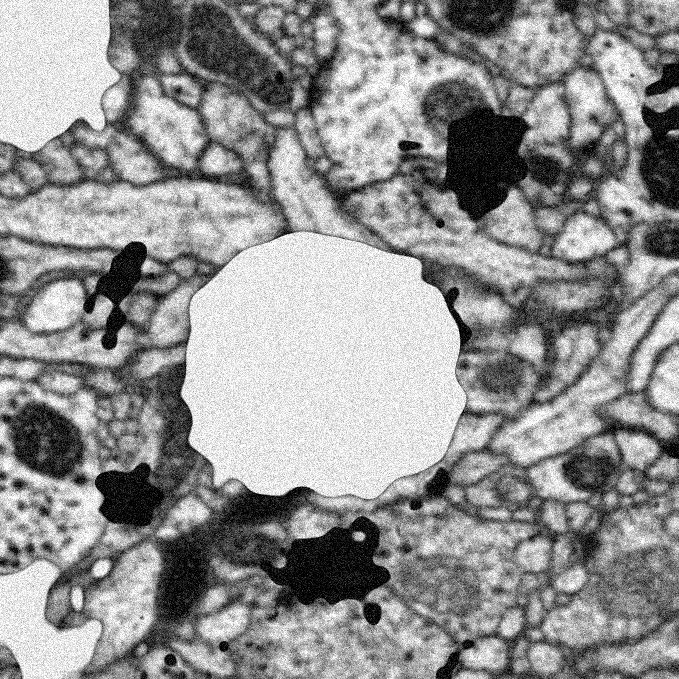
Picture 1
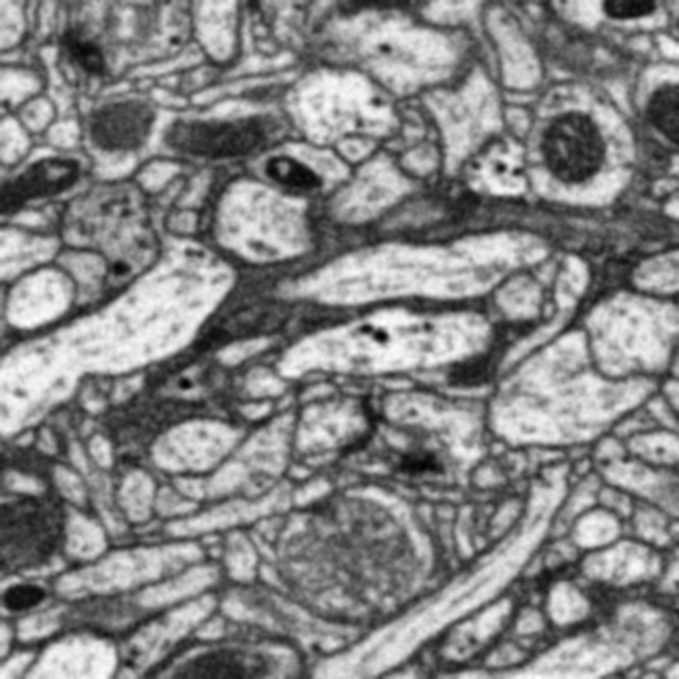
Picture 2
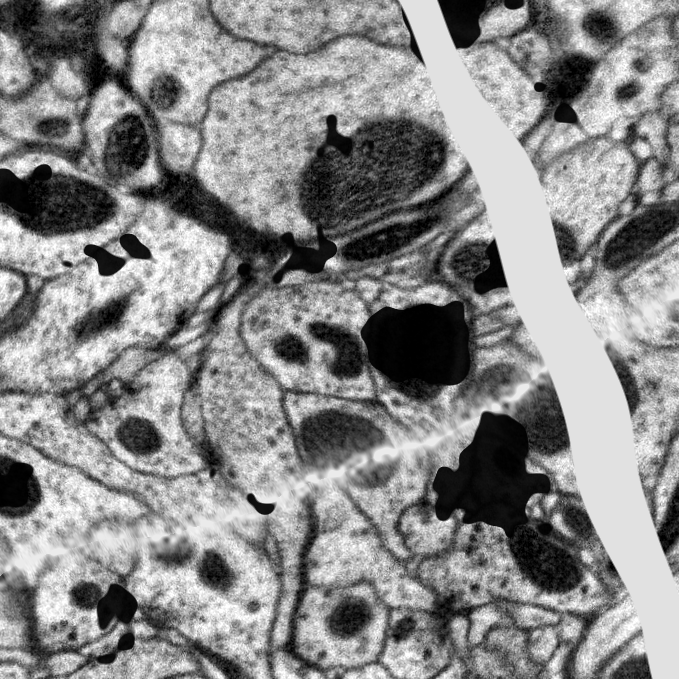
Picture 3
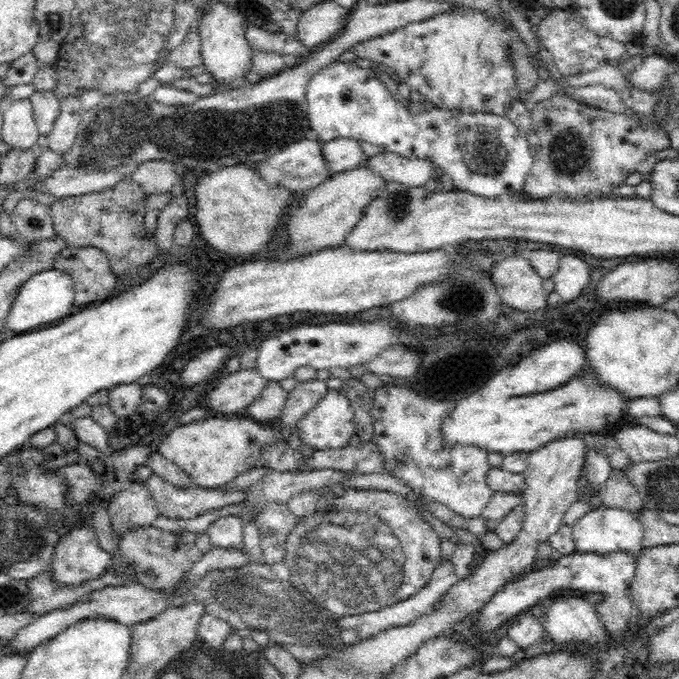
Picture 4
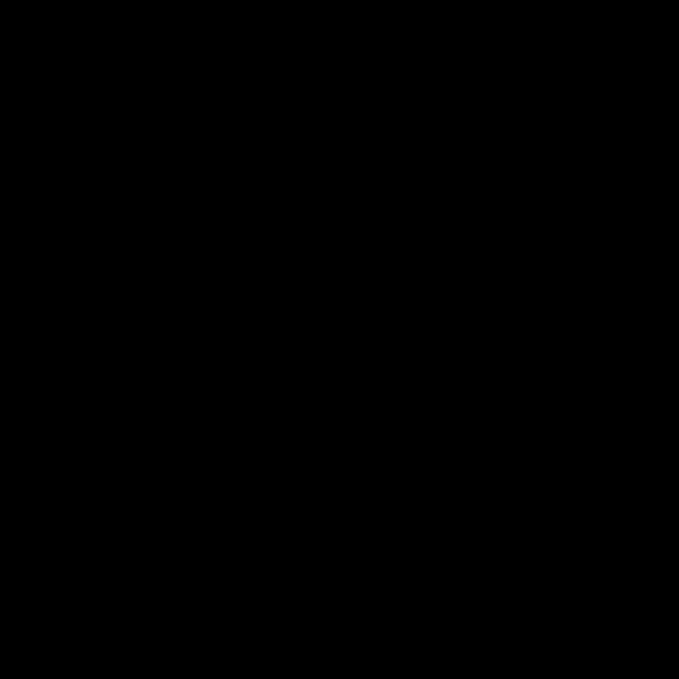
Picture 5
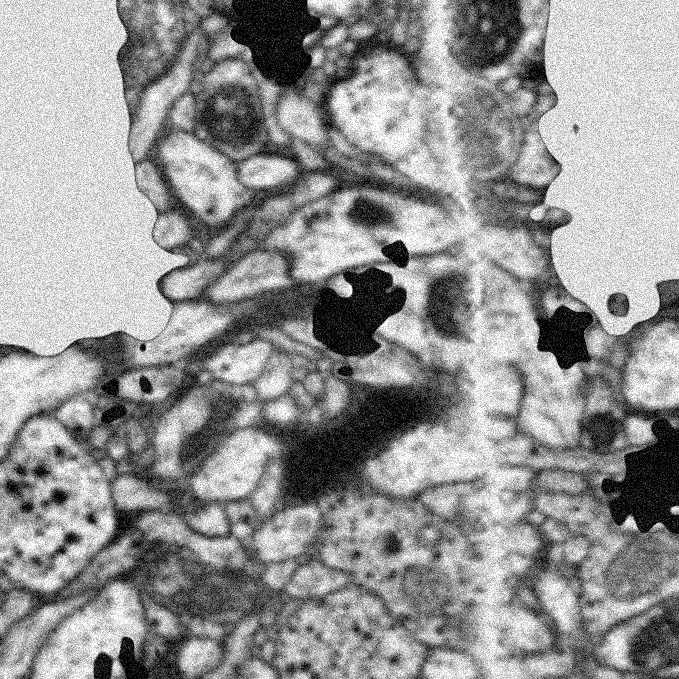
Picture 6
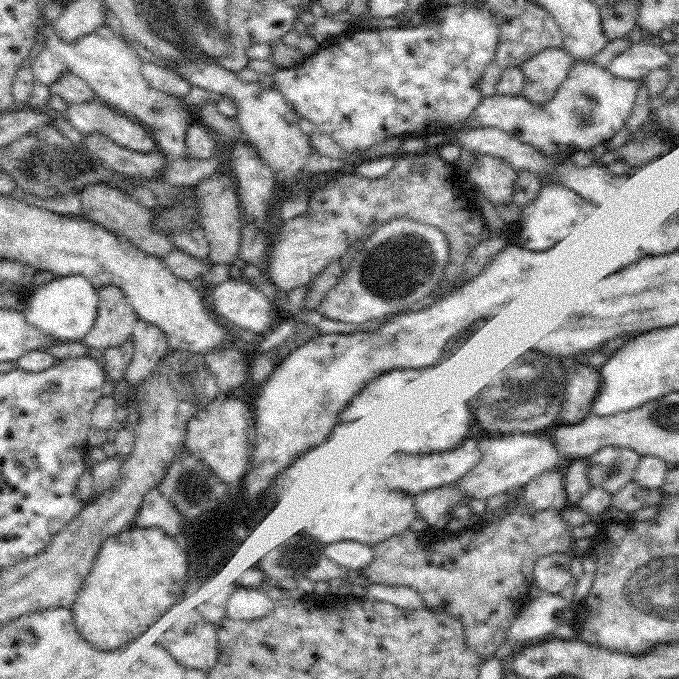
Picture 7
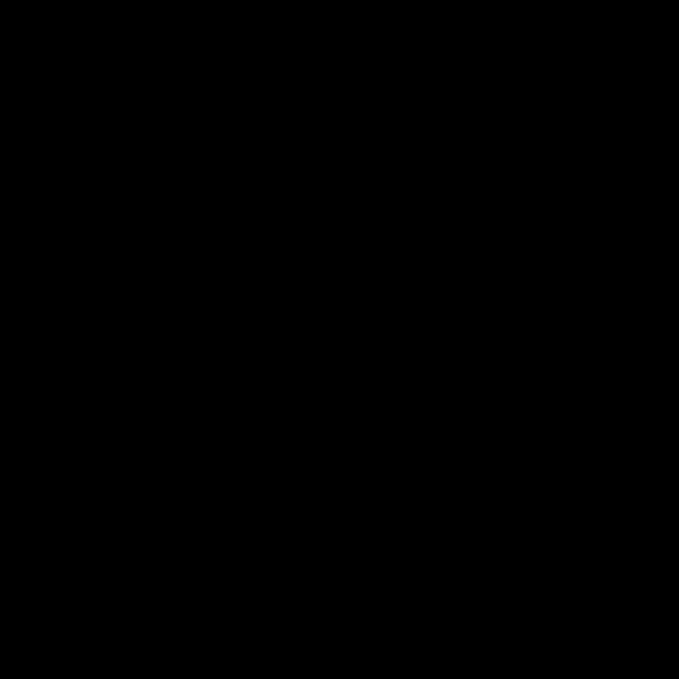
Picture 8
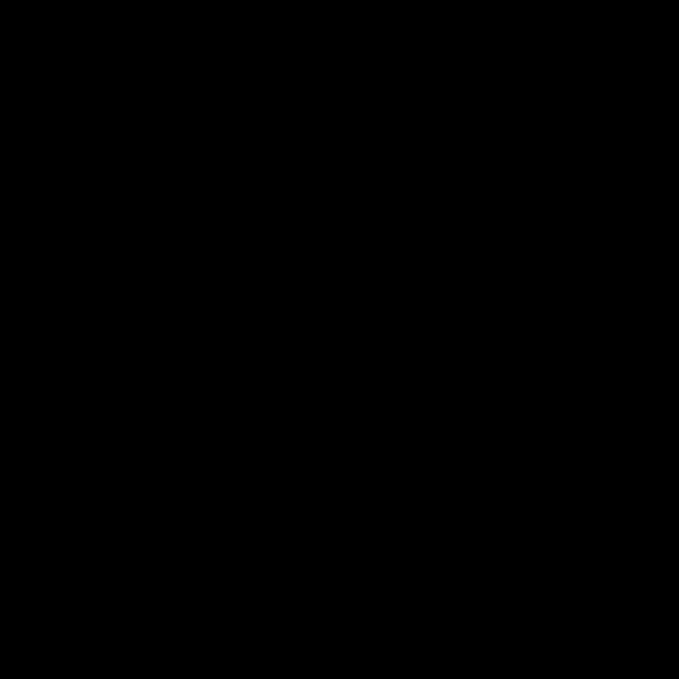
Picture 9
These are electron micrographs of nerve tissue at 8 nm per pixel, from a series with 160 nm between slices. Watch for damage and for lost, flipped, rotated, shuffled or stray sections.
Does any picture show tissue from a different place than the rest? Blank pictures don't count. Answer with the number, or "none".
3

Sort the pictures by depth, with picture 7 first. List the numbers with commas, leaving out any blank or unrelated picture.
7, 1, 6, 4, 2

